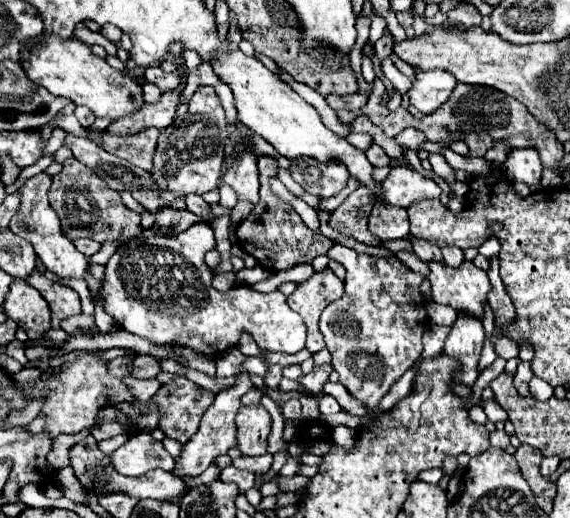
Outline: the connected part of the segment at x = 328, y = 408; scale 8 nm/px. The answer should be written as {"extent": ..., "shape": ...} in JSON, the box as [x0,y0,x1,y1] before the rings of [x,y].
{"extent":[319,396,339,416],"shape":[[[323,396],[321,402],[319,402],[319,410],[321,410],[323,416],[327,416],[327,414],[335,414],[335,412],[339,412],[339,404],[335,402],[335,398],[331,398],[331,396]]]}

